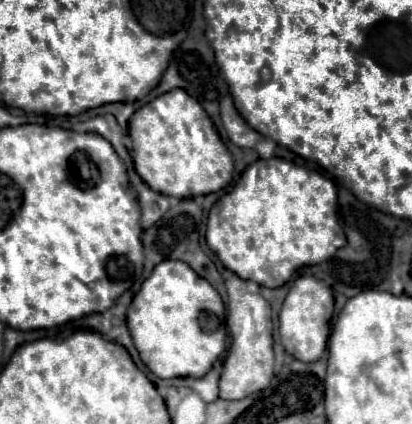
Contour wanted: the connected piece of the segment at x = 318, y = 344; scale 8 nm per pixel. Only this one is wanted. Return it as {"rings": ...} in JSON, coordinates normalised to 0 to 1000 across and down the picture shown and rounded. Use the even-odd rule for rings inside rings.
{"rings":[[[728,649],[709,667],[684,733],[680,733],[680,795],[689,823],[728,851],[772,851],[791,828],[801,790],[801,752],[811,733],[811,700],[801,677],[757,649]]]}

